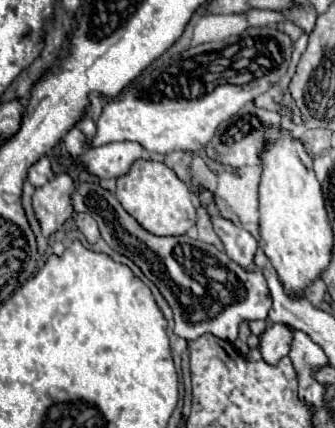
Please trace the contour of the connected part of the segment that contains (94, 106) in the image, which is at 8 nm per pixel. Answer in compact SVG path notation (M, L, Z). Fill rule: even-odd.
M91 94L91 96L89 96L89 116L91 116L93 120L99 118L101 108L103 108L103 102L105 102L105 100L103 100L99 94Z

